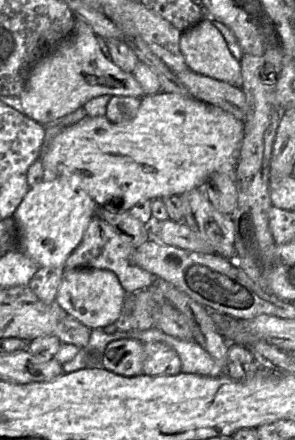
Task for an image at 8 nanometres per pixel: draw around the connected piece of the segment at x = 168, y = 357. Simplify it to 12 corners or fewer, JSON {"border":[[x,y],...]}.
{"border":[[161,342],[144,346],[143,374],[181,372],[181,360]]}

